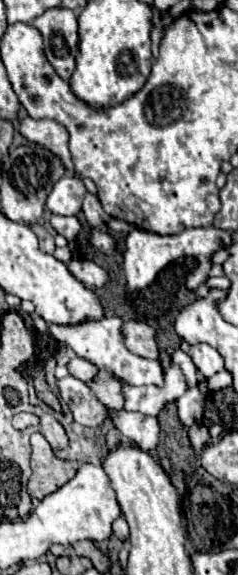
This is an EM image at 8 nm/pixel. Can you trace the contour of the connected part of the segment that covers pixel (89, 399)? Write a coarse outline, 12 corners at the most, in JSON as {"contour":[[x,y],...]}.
{"contour":[[59,379],[77,423],[99,427],[109,409],[79,379]]}

